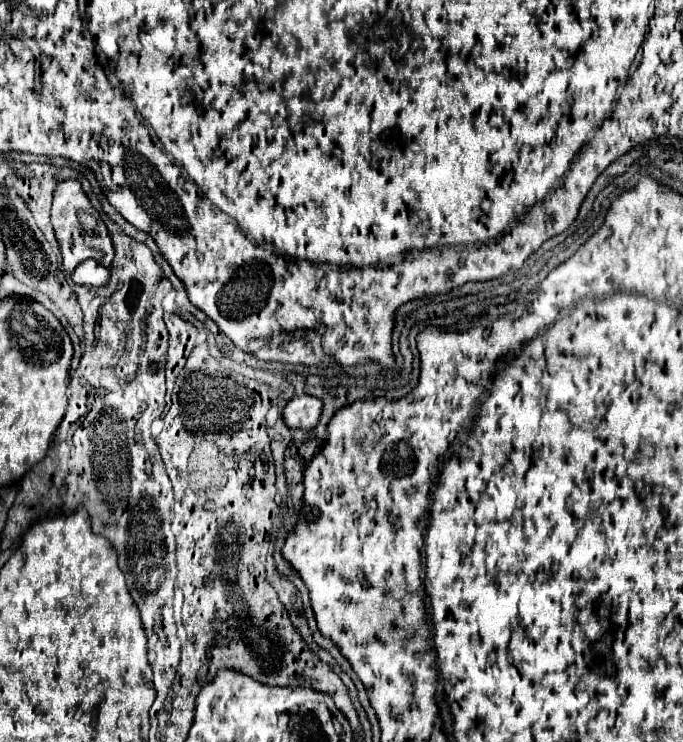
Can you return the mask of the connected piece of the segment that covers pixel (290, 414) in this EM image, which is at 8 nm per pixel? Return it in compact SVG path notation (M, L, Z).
M308 394L292 396L282 410L282 418L290 428L302 428L310 432L316 428L320 414L322 414L322 400Z

